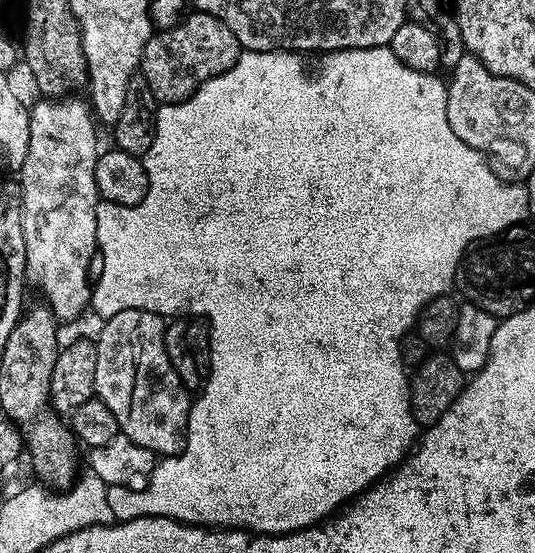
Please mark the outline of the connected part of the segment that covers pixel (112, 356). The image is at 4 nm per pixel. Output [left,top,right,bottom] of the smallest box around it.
[95,308,193,457]

